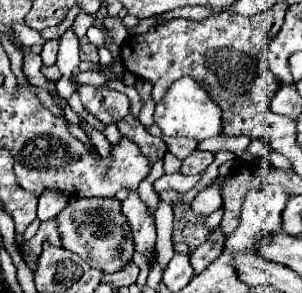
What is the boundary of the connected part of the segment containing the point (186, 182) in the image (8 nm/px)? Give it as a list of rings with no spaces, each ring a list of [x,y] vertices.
[[[181,173],[165,174],[155,181],[154,189],[159,195],[166,189],[174,189],[179,192],[191,190],[202,178],[202,174],[184,176]]]

